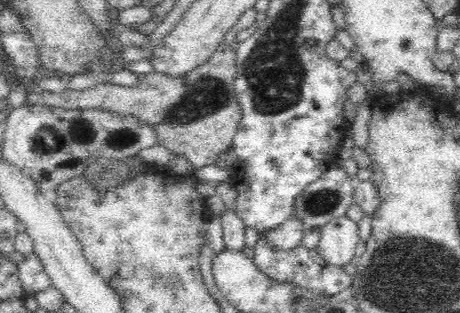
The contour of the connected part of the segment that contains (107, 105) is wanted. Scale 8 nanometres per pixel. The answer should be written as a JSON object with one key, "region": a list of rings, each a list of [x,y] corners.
{"region":[[[222,41],[206,62],[180,78],[151,73],[140,75],[134,87],[100,83],[83,91],[68,88],[58,93],[34,90],[27,94],[24,104],[64,110],[102,109],[134,115],[156,130],[157,144],[168,148],[173,157],[184,157],[192,167],[199,169],[215,163],[220,154],[232,146],[242,120],[242,109],[234,89],[236,76],[236,49]]]}

